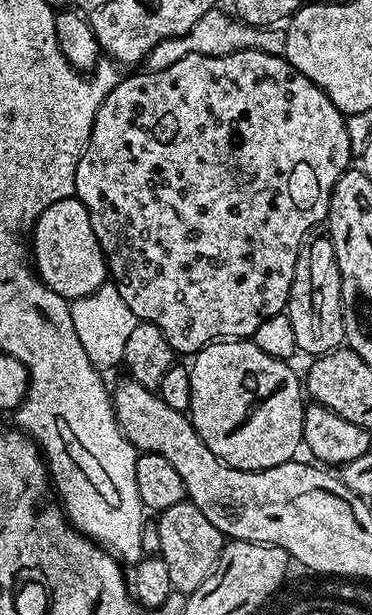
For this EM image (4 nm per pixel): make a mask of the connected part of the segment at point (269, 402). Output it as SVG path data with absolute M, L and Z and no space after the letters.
M221 338L200 349L190 360L190 394L192 395L192 407L190 409L190 419L196 428L196 433L204 439L206 446L218 454L231 468L241 468L247 472L257 472L263 468L273 468L279 464L285 464L287 460L293 459L297 455L296 451L301 451L304 439L304 409L306 407L306 396L302 391L302 380L296 377L293 365L287 360L279 360L266 350L258 350L258 346L248 338Z

